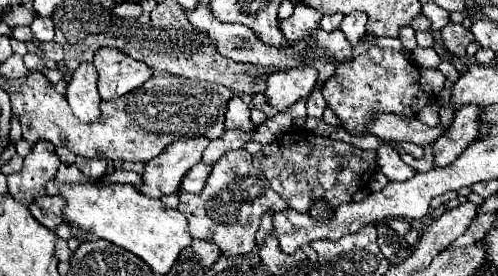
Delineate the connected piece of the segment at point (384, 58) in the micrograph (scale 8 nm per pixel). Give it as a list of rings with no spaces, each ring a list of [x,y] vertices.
[[[372,47],[368,53],[336,67],[336,73],[324,83],[322,95],[326,103],[344,121],[346,131],[364,135],[364,125],[376,113],[394,113],[400,117],[416,117],[418,111],[430,103],[430,97],[416,85],[420,69],[396,49]]]

